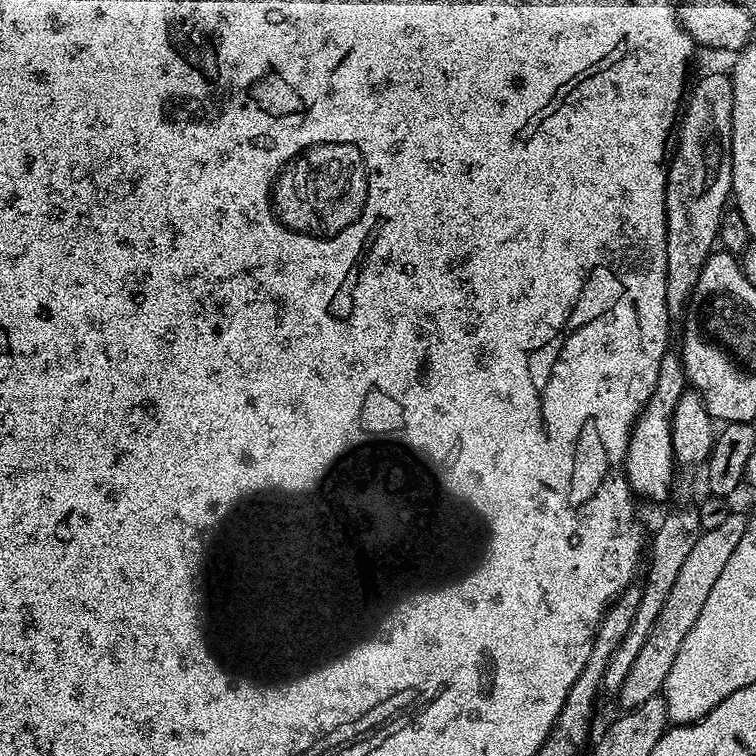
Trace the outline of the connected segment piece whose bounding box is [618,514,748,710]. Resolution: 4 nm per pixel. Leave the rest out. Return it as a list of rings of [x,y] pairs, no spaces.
[[[742,514],[728,516],[721,524],[716,524],[713,528],[705,527],[701,531],[686,563],[678,569],[678,578],[671,587],[642,650],[638,650],[638,658],[634,658],[634,663],[622,682],[618,693],[621,709],[637,708],[642,702],[646,702],[646,698],[657,695],[663,689],[666,674],[670,674],[670,666],[674,666],[674,658],[682,648],[682,642],[686,642],[686,634],[690,634],[694,622],[698,622],[698,614],[702,614],[702,606],[706,606],[706,597],[710,595],[714,582],[718,582],[718,574],[722,574],[726,562],[730,562],[730,554],[734,554],[734,550],[738,548],[738,542],[742,540],[742,534],[747,528],[748,516]]]

